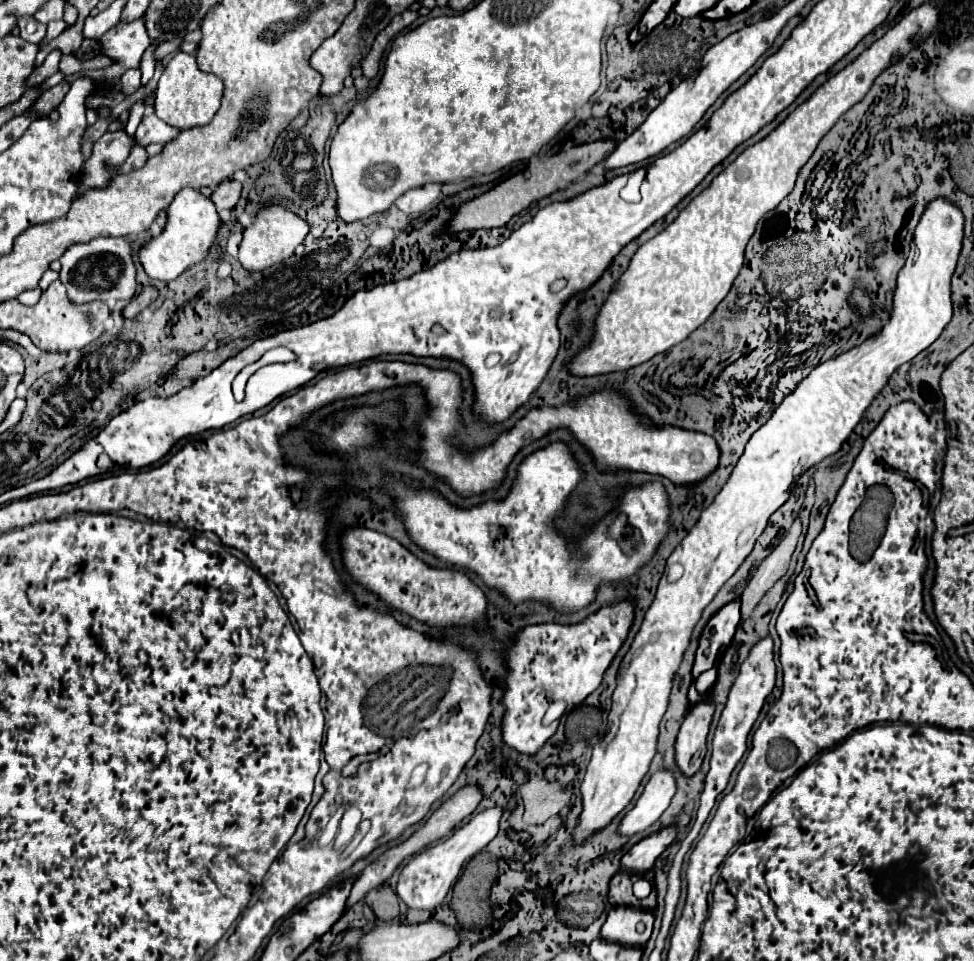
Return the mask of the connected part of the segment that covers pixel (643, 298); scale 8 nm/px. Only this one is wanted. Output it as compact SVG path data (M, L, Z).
M925 2L919 8L911 10L901 18L899 24L895 24L885 36L875 40L861 56L857 56L849 66L845 66L841 72L831 76L825 84L821 84L807 102L799 104L769 136L765 136L761 142L749 146L743 150L719 176L713 178L709 188L705 188L699 196L691 200L687 208L679 212L679 216L655 238L645 242L635 256L631 258L629 268L623 272L623 276L613 286L609 298L605 300L599 316L597 316L597 332L595 340L587 350L577 354L569 370L577 376L593 376L593 374L607 374L617 370L627 370L637 364L647 362L659 352L669 350L671 346L683 342L693 330L697 330L713 312L715 308L725 300L729 294L735 278L739 276L743 268L743 252L749 242L749 238L755 232L757 222L761 216L765 216L769 210L775 210L781 200L793 190L795 180L803 164L813 156L817 144L821 138L835 126L835 122L857 102L863 100L863 96L873 86L875 78L887 70L891 64L901 60L905 54L921 46L935 30L941 26L943 14L941 8Z

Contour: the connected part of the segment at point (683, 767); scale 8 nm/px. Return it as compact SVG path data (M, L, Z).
M707 700L703 704L697 704L691 708L681 724L681 730L677 734L675 742L675 764L683 772L683 776L693 776L699 772L701 762L705 758L707 746L707 732L713 718L713 704Z

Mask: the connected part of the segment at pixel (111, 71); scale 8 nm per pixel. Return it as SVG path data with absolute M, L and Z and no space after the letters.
M137 18L133 22L119 22L101 38L103 52L113 58L117 64L101 69L88 70L78 74L79 77L90 77L95 80L110 82L119 79L128 69L136 69L141 62L143 52L151 44L151 38L145 28L145 20Z

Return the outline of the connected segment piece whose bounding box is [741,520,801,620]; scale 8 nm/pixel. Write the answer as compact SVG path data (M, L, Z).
M795 520L795 524L791 526L791 532L787 532L787 536L779 542L779 546L767 556L767 560L763 560L755 572L755 576L749 580L743 596L741 596L741 618L747 620L751 616L751 612L755 610L755 606L761 602L761 598L767 594L767 590L781 578L785 576L791 556L795 552L797 540L801 536L801 522Z

